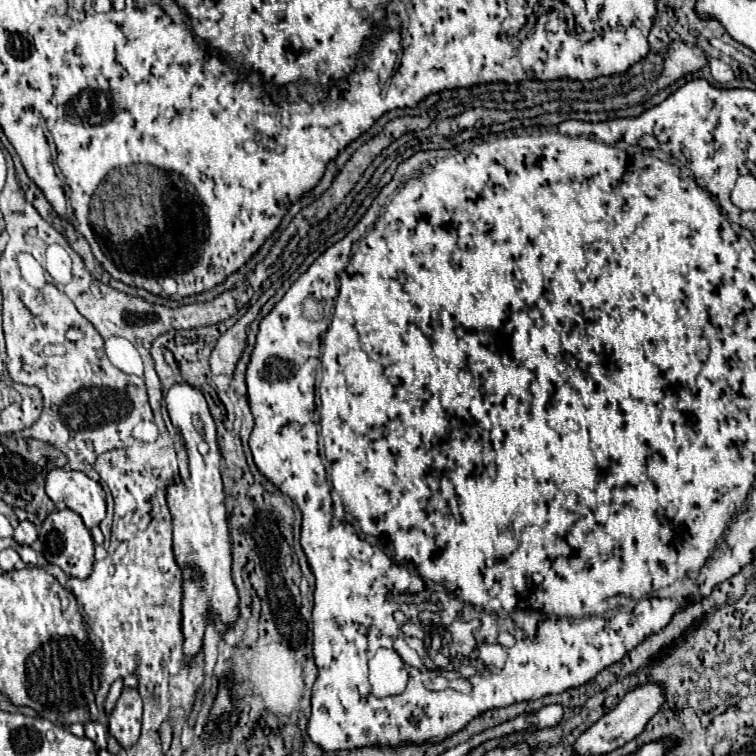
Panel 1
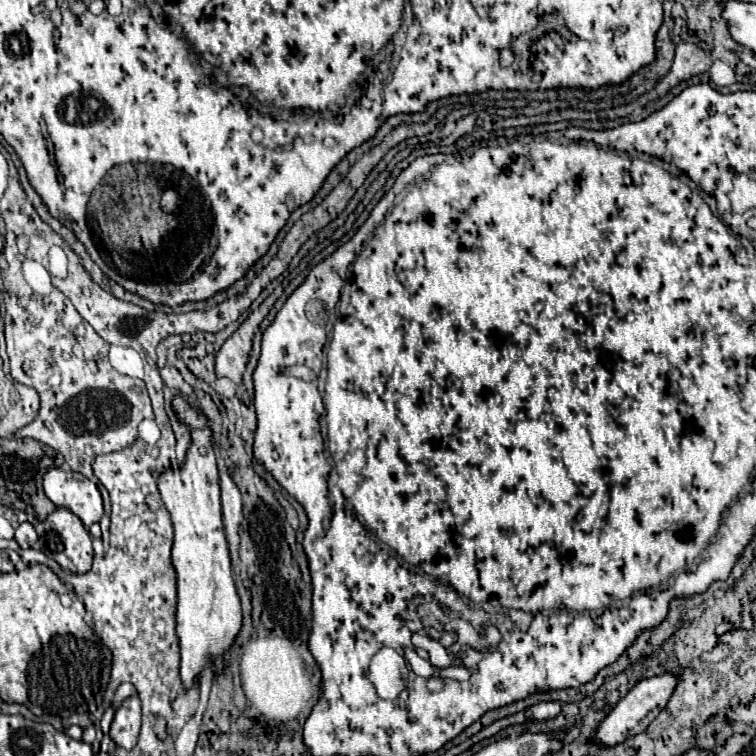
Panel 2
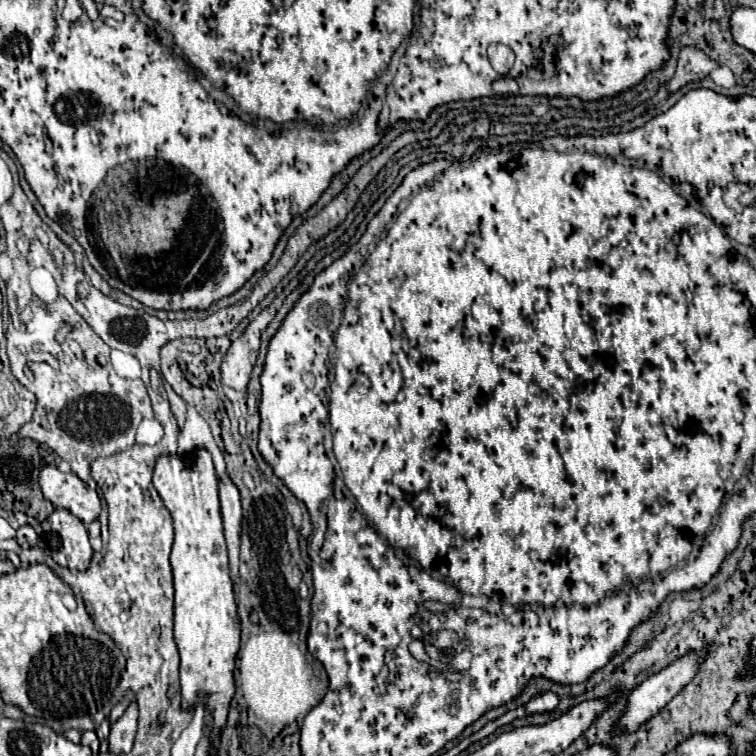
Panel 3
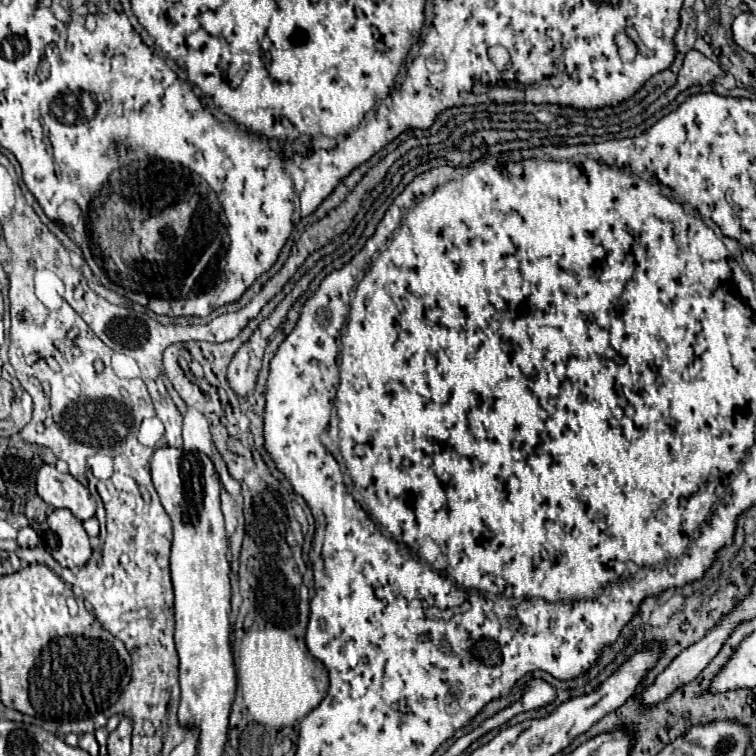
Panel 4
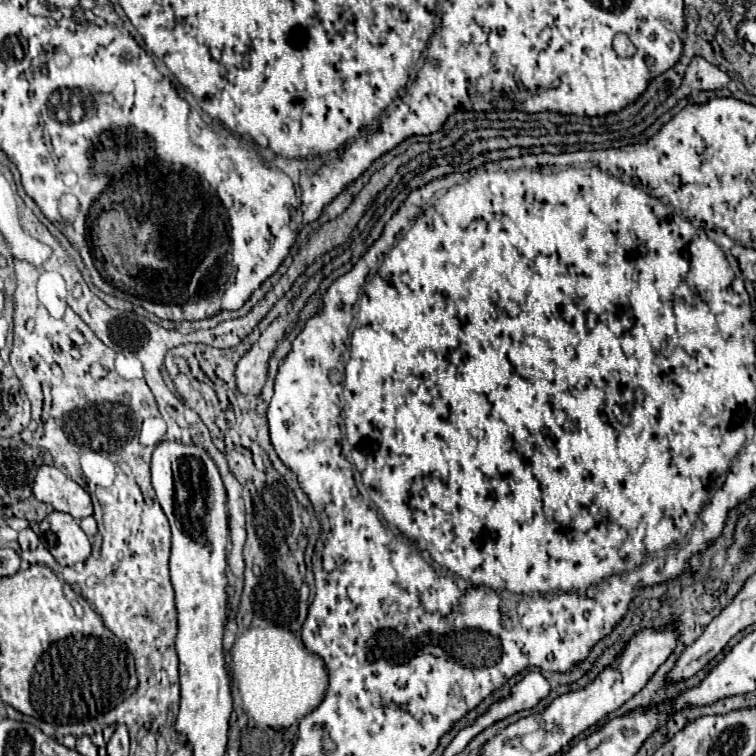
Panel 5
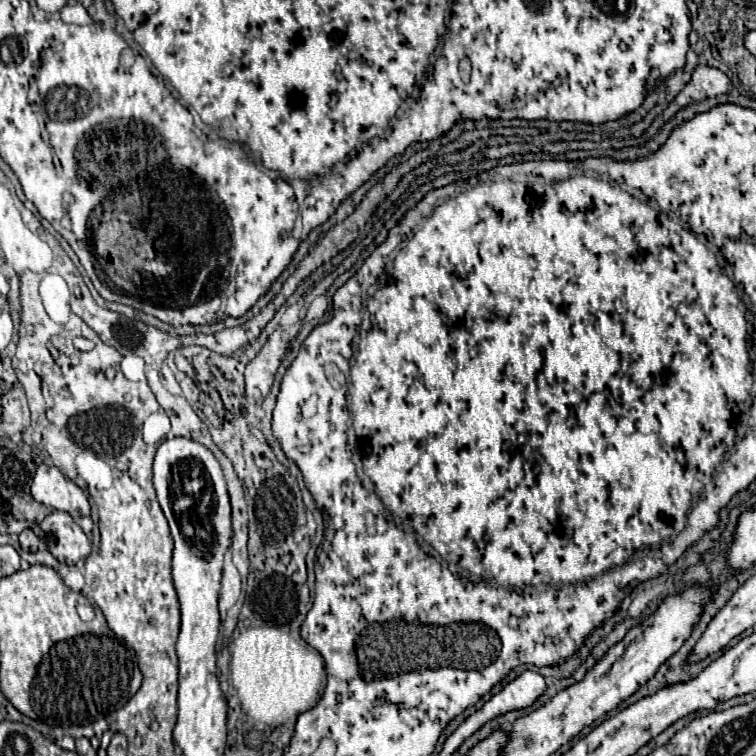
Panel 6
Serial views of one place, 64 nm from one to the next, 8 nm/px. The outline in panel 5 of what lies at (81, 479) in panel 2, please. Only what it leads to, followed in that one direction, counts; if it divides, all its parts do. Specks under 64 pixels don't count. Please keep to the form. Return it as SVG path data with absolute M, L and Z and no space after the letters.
M40 466L34 480L34 496L54 510L72 514L76 520L92 514L90 494L56 466Z

